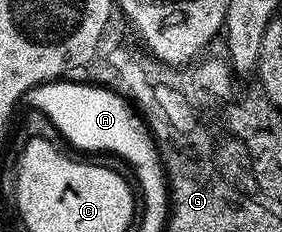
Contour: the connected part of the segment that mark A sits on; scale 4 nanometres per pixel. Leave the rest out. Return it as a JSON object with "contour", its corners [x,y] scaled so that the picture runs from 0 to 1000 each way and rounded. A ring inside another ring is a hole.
{"contour":[[[191,345],[103,388],[89,418],[92,444],[110,466],[152,478],[181,513],[206,573],[223,595],[230,586],[259,625],[294,647],[379,647],[429,672],[465,716],[479,750],[472,767],[479,784],[482,776],[489,784],[482,784],[482,797],[500,849],[504,892],[518,892],[525,879],[550,879],[550,897],[589,897],[599,905],[603,849],[582,703],[571,694],[553,612],[511,513],[411,392],[344,362],[316,362],[330,371],[309,371],[230,349],[245,345]]]}

